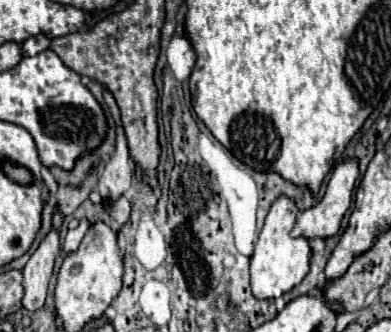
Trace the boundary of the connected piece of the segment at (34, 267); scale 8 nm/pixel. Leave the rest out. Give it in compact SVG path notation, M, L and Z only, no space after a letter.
M54 229L48 233L48 237L40 243L36 253L26 263L22 275L24 275L24 297L22 307L28 311L38 311L44 307L48 281L54 271L54 259L60 249L60 235Z

